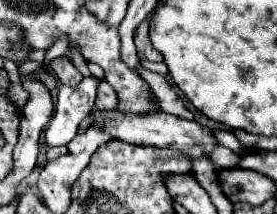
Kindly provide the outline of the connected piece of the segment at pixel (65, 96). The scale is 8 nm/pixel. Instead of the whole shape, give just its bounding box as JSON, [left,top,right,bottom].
[45,76,99,146]

